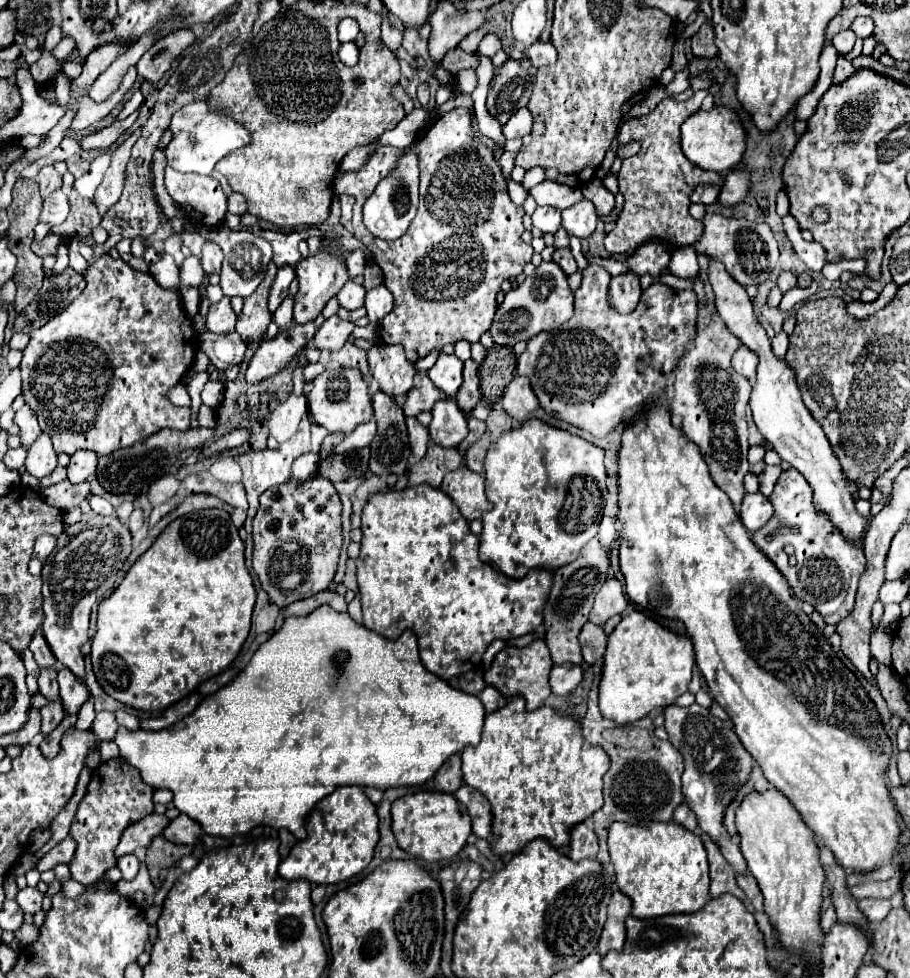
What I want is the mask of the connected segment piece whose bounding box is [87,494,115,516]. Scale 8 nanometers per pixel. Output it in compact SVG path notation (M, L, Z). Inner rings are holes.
M89 494L87 502L91 504L91 510L93 510L95 514L105 514L105 516L109 516L109 514L115 512L113 506L111 506L105 498L101 498L101 496L93 496L93 494Z

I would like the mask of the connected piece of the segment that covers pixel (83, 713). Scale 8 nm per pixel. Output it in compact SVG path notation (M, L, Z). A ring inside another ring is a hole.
M89 696L89 700L81 706L81 710L79 710L77 716L79 716L79 720L75 722L75 728L79 728L79 730L91 728L93 718L95 718L95 712L93 712L93 696Z

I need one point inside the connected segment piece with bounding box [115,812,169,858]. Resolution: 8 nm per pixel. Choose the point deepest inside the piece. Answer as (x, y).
(141, 833)

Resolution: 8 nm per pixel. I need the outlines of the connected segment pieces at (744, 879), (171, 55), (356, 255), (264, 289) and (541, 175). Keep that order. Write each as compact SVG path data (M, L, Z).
M745 874L745 876L737 876L737 882L739 882L741 890L747 894L747 898L753 902L753 908L757 912L763 912L763 894L757 886L757 880L751 874Z
M185 28L185 30L177 30L167 34L165 38L161 38L159 42L155 42L145 54L143 58L137 62L137 70L139 76L143 76L149 82L157 82L161 80L167 70L171 68L173 60L195 42L195 34Z
M353 250L349 260L347 260L347 266L349 266L349 276L355 278L357 274L363 274L365 270L365 250Z
M271 262L261 286L249 298L245 298L245 306L237 320L237 332L245 342L261 340L267 332L267 326L273 320L273 314L269 312L267 302L269 302L269 290L275 280L275 274L277 274L277 266Z
M535 166L535 168L531 168L531 170L527 170L525 172L525 178L523 178L523 186L525 186L525 190L529 190L531 186L535 186L535 184L539 184L539 182L543 182L545 180L545 168L539 168L539 166Z

